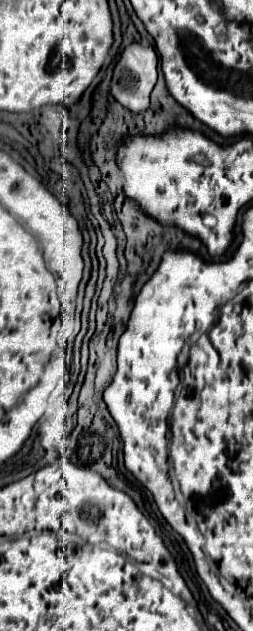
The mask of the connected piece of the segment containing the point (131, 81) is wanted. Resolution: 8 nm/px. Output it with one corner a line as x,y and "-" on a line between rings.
131,43
115,65
111,95
129,111
149,109
149,97
157,83
157,55
153,47

